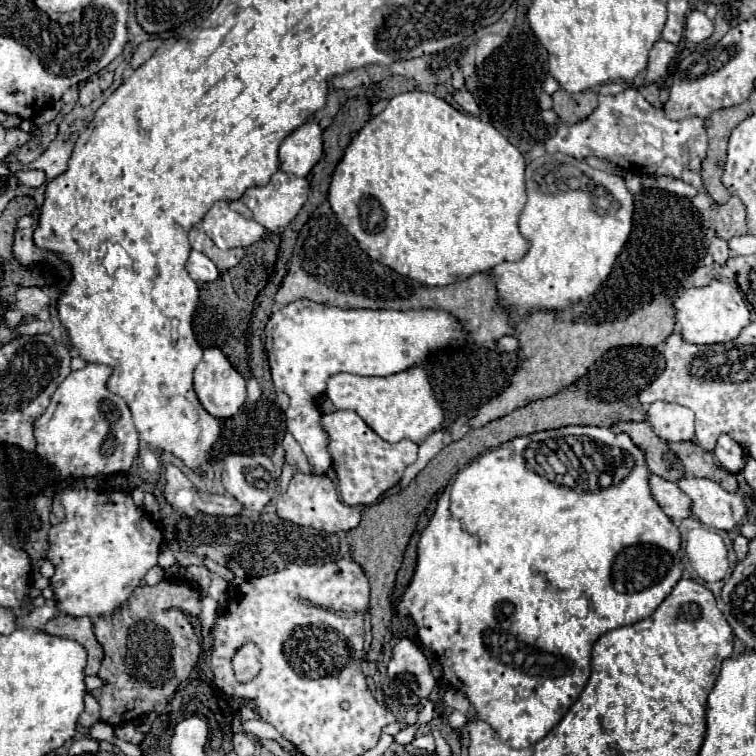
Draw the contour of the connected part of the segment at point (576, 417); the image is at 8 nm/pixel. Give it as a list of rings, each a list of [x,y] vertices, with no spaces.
[[[629,346],[617,347],[607,351],[605,357],[599,357],[589,367],[589,377],[585,375],[571,387],[565,387],[553,397],[537,399],[525,407],[515,409],[513,413],[499,417],[485,427],[471,429],[463,439],[449,443],[443,447],[429,463],[427,467],[409,483],[407,489],[403,489],[397,495],[389,495],[381,499],[375,505],[363,507],[363,519],[361,523],[347,533],[349,545],[351,545],[351,557],[355,563],[361,565],[365,571],[369,585],[371,585],[371,627],[373,627],[373,643],[369,661],[377,661],[383,645],[383,637],[387,627],[391,625],[393,617],[393,605],[391,595],[395,587],[395,575],[401,567],[405,547],[415,531],[419,515],[425,511],[429,501],[435,493],[439,493],[451,477],[459,471],[459,467],[467,465],[471,459],[475,459],[483,449],[497,447],[509,439],[531,435],[537,431],[567,427],[567,425],[599,425],[599,427],[613,427],[621,421],[645,421],[647,411],[637,403],[637,393],[645,389],[653,379],[665,368],[665,359],[651,347]]]

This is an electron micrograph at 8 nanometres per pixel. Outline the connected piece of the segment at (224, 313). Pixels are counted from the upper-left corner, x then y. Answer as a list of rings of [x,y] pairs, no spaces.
[[[267,233],[263,239],[247,247],[245,257],[233,269],[221,273],[217,283],[201,283],[199,285],[199,305],[193,315],[193,331],[197,343],[201,347],[219,347],[231,365],[245,377],[251,377],[249,361],[247,361],[247,339],[245,333],[249,329],[249,319],[253,311],[253,303],[259,291],[267,285],[269,275],[273,273],[277,253],[279,253],[281,237],[279,233]]]

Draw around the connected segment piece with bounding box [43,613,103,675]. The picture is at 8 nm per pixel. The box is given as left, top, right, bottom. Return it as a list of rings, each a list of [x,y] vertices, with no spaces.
[[[59,613],[45,625],[43,631],[57,635],[57,637],[69,637],[69,639],[81,643],[89,655],[85,673],[97,675],[97,671],[101,667],[103,651],[101,651],[101,645],[97,643],[97,637],[93,635],[93,623],[89,617],[71,617],[67,613]]]

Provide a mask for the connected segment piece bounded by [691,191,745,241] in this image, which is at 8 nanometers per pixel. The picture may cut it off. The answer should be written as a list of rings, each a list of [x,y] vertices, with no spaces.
[[[701,191],[691,201],[701,211],[703,219],[709,223],[711,231],[717,237],[729,241],[737,235],[745,235],[745,205],[737,197],[731,197],[725,205],[713,207],[715,203],[711,195],[707,191]]]

